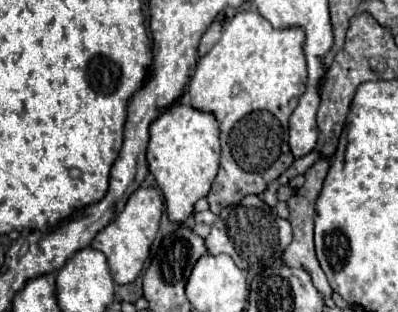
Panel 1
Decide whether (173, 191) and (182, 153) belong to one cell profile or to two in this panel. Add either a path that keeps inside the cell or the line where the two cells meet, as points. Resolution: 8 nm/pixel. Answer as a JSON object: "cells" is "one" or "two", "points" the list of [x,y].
{"cells":"one","points":[[171,185]]}

